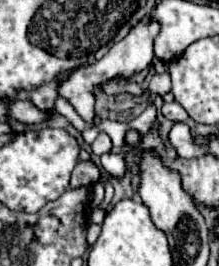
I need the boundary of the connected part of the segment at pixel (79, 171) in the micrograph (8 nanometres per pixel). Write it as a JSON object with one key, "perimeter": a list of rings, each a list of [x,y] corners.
{"perimeter":[[[79,161],[71,173],[71,187],[93,187],[99,181],[101,173],[93,161]]]}

